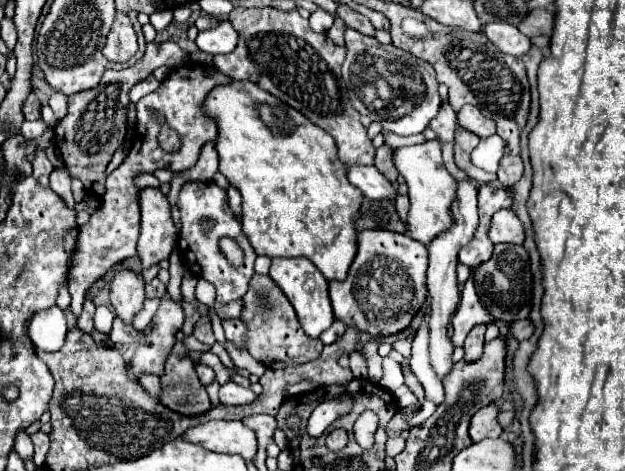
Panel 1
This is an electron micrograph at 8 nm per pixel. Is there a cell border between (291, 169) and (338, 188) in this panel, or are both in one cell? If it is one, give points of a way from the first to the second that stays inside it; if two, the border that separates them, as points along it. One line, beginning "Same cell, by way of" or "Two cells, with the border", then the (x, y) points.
Same cell, by way of (318, 181)

